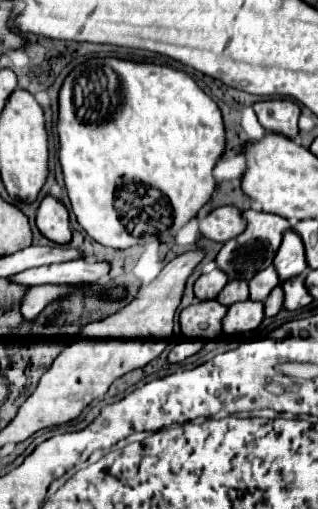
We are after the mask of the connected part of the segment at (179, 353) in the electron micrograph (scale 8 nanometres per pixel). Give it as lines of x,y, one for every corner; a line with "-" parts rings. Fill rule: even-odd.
181,339
181,341
177,341
177,343
171,347
171,351
169,351
169,363
181,363
183,359
195,355
201,347
203,347
203,341

